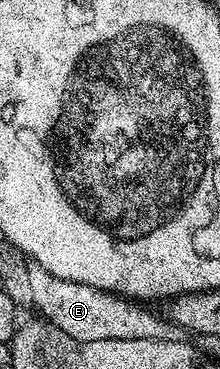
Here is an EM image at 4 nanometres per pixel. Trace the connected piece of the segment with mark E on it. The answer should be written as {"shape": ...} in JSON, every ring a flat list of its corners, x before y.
{"shape":[[33,263,28,265,28,271,35,310,75,340,85,343,106,340,184,341,187,338,186,329,165,316,157,317,144,308,147,306,140,306,135,300,128,300,110,291,94,289,78,282,66,281]]}

